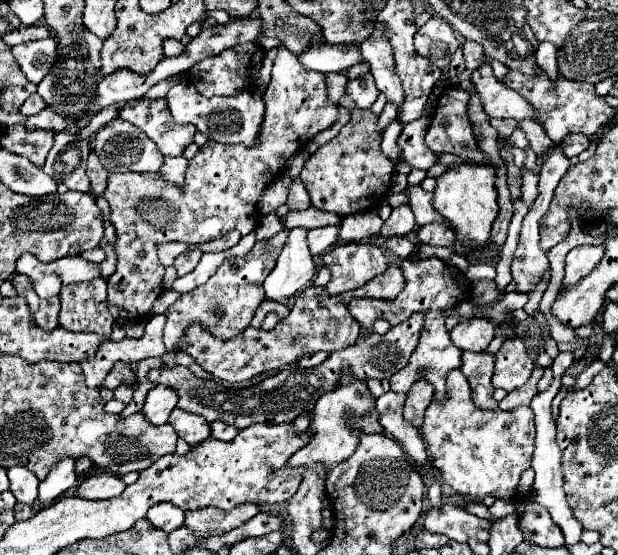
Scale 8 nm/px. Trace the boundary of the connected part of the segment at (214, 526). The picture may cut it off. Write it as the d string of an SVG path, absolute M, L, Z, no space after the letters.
M243 503L235 507L235 511L215 511L213 507L209 507L207 511L187 511L185 527L201 539L201 537L229 531L231 527L237 527L239 523L253 519L257 513L259 507L255 507L253 503Z

